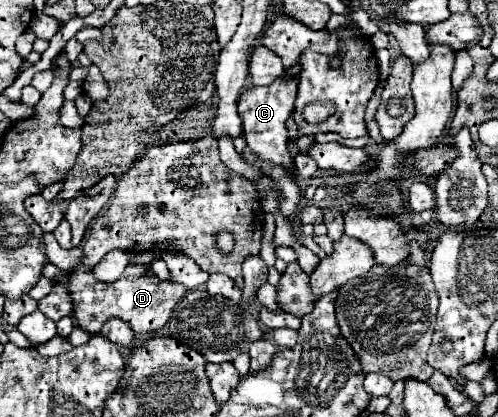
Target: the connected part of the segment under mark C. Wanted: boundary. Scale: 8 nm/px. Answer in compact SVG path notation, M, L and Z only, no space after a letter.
M287 72L281 74L273 84L263 88L253 88L253 90L247 88L239 96L239 116L243 118L243 134L251 152L257 154L261 160L269 160L285 166L289 174L293 174L295 168L287 150L285 120L293 112L295 96L297 96L297 76L289 76Z

